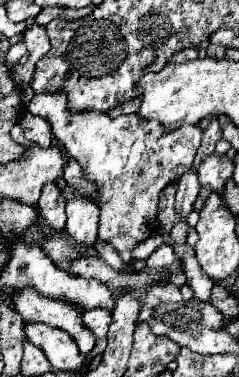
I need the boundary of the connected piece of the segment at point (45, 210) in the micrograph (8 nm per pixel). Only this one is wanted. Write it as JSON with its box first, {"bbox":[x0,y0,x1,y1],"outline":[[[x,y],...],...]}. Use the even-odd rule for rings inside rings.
{"bbox":[36,182,66,232],"outline":[[[54,182],[44,184],[36,208],[38,208],[40,220],[54,232],[64,230],[64,224],[66,224],[64,206],[66,206],[66,202],[64,202],[60,190],[54,186]]]}

